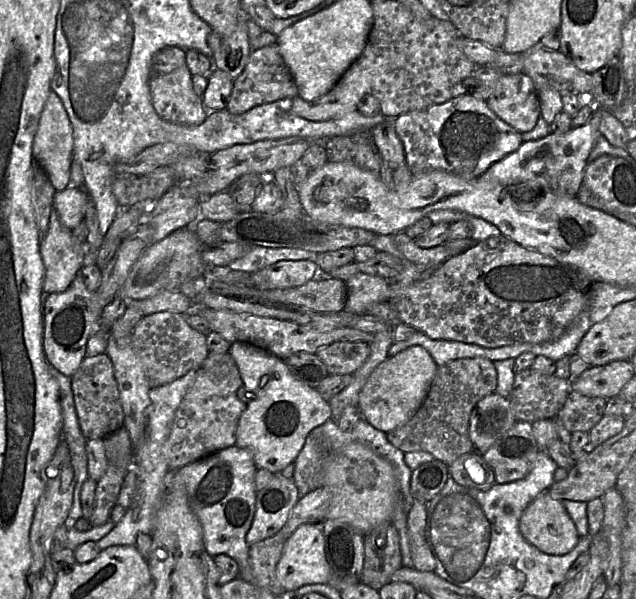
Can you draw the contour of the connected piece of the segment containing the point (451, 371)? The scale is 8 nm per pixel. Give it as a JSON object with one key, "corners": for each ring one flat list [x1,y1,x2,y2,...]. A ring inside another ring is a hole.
{"corners":[[462,358,438,366,422,405,402,427,386,433,388,441,404,453,426,451,448,466,458,457,474,451,469,437,470,415,479,400,494,393,497,371,494,362,483,358]]}

